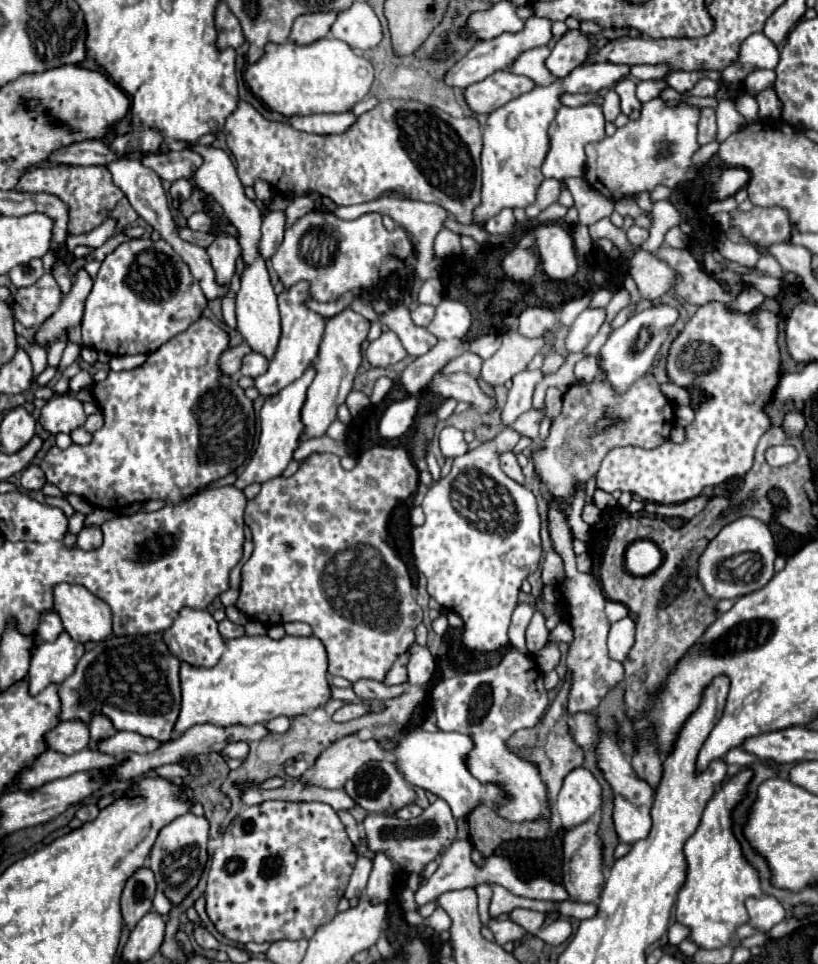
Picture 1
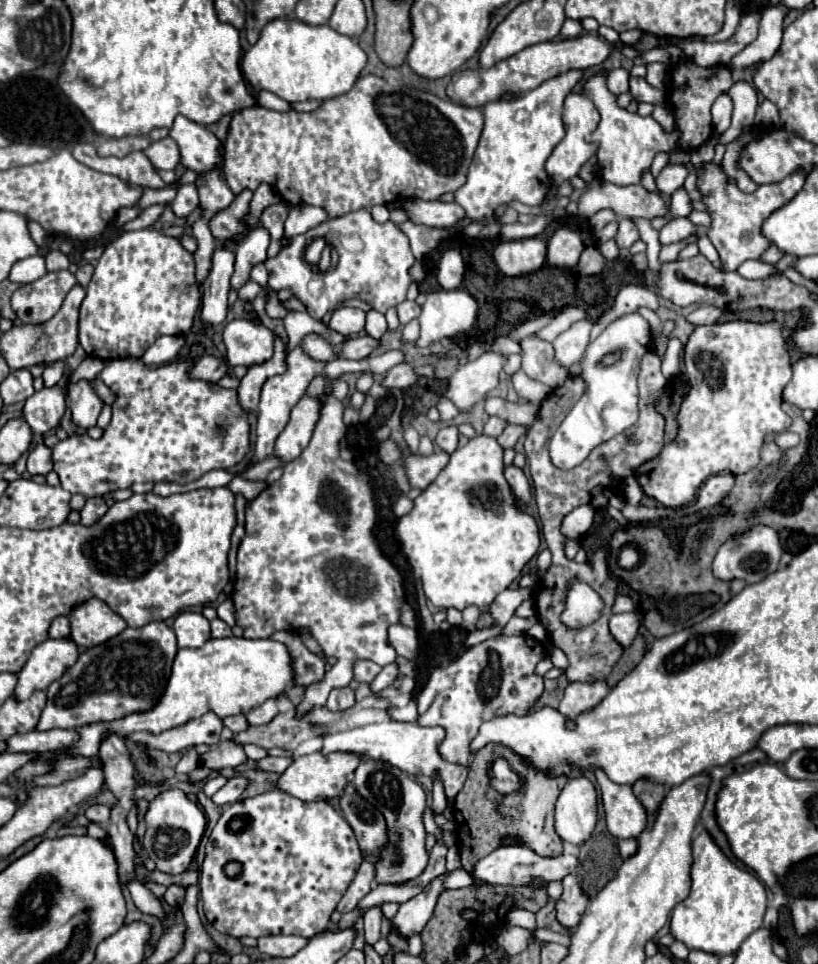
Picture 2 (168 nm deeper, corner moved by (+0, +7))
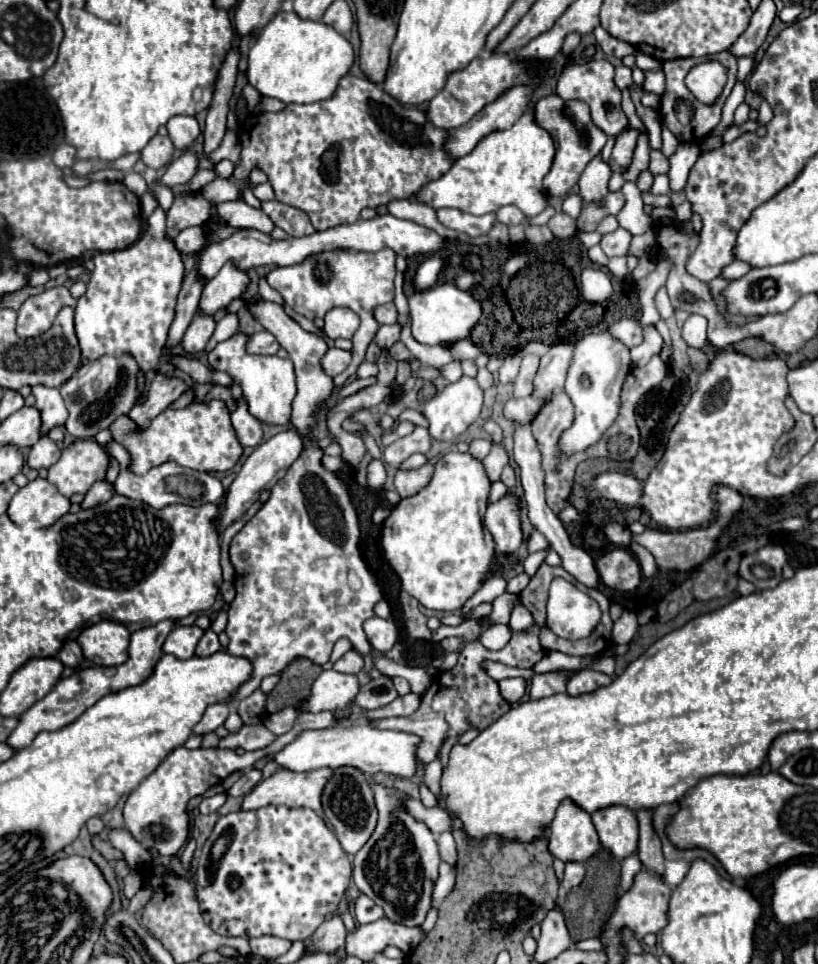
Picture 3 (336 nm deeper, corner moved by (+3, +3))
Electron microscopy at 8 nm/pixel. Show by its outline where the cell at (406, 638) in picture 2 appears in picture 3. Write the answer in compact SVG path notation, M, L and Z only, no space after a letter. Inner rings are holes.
M380 617L368 619L368 621L364 623L364 631L366 631L366 635L368 635L368 641L372 643L372 647L374 647L378 653L388 653L388 651L396 645L396 641L398 641L398 637L400 637L398 627L396 627L392 621L380 619Z

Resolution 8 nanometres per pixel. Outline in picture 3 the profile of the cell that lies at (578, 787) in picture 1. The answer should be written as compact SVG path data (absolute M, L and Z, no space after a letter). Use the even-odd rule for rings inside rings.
M572 799L560 803L556 817L550 823L548 849L562 861L586 861L600 849L590 813Z

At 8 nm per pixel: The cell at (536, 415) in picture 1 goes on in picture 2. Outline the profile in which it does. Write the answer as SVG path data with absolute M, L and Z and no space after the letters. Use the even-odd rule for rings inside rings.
M507 425L507 427L503 429L503 433L497 437L497 441L499 441L499 445L501 445L503 449L509 449L509 447L515 447L517 439L519 439L521 435L525 435L525 433L527 433L527 429L521 427L521 425Z

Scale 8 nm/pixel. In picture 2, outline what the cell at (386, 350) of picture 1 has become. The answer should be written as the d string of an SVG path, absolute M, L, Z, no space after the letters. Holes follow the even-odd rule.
M355 337L355 339L349 339L341 345L341 349L337 351L337 359L365 359L373 353L373 349L379 347L379 341L377 339L371 339L371 337Z

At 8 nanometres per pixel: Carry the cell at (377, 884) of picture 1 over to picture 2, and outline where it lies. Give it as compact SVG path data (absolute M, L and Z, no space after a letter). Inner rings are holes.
M373 907L365 913L363 921L365 921L365 943L367 945L375 945L379 941L379 929L381 929L381 919L383 919L383 913L381 913L381 907Z

